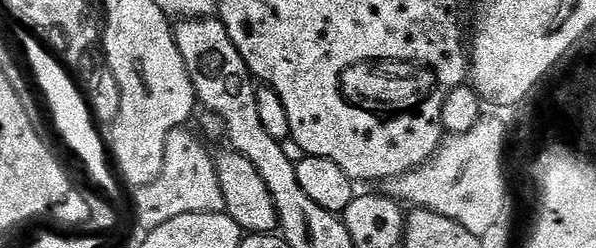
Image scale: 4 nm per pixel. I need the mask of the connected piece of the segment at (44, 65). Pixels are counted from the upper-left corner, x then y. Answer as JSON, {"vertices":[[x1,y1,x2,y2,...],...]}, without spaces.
{"vertices":[[36,36,33,37,25,38,23,43,25,45,25,51,29,57,29,63,34,73,43,83,43,86,41,86,41,92,51,97,51,103,53,103,55,115,57,115,57,119,59,119,59,123,61,123,63,129,71,129,71,133,73,133,73,129,83,129,83,131,79,131,79,133,83,133,81,137,77,137,77,135,64,137,64,146,69,151,71,149,77,155,78,159,85,165,92,179,103,190,109,193,113,192,118,185,117,177,113,172,111,165,103,165,104,157,108,156,109,153,101,153,101,147,103,145,99,145,95,133,89,131,91,127,89,127,87,115,90,113,90,110,85,108,85,105,81,103,81,99,77,97,78,93,81,91,78,84,71,78,70,72,67,71,66,67,63,66,63,64,60,63,50,51,48,51,46,46]]}

